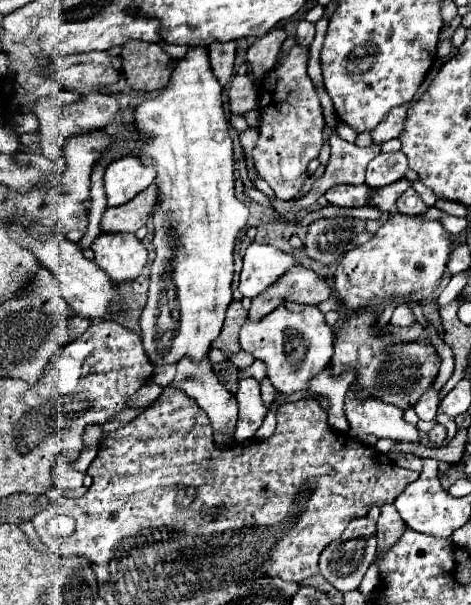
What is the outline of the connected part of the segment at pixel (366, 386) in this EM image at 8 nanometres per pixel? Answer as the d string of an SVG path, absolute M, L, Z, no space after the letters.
M365 309L365 313L351 313L343 327L335 333L333 341L333 357L329 369L333 375L341 375L347 369L355 371L355 385L359 387L359 397L381 399L389 405L397 405L399 409L413 407L425 389L433 385L441 357L431 343L425 341L401 341L393 339L387 327L377 329L379 315Z

